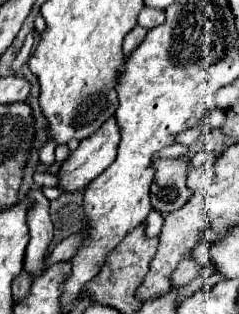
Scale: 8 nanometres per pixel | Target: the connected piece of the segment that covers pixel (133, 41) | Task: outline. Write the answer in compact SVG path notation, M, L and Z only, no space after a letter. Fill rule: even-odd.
M137 25L137 27L125 37L125 45L123 45L123 53L125 53L125 57L129 57L129 55L143 43L145 35L147 35L147 31L145 31L143 27Z

